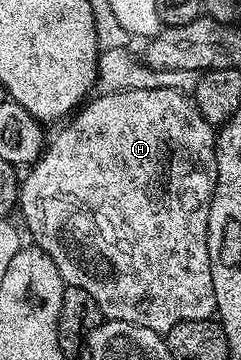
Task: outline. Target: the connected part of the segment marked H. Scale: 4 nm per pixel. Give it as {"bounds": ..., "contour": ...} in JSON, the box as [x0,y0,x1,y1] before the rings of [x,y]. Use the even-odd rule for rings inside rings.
{"bounds":[18,88,218,334],"contour":[[[155,88],[155,89],[154,89],[154,90],[134,90],[134,89],[128,89],[128,90],[126,90],[126,91],[125,91],[125,92],[120,92],[120,93],[112,93],[112,94],[106,94],[106,95],[105,95],[105,96],[96,96],[96,97],[95,97],[95,98],[92,98],[92,99],[89,99],[89,100],[88,100],[88,101],[87,101],[87,103],[85,103],[85,104],[84,104],[84,105],[83,105],[83,107],[81,107],[81,108],[80,108],[80,109],[79,109],[79,111],[77,111],[77,112],[76,112],[76,113],[75,113],[75,115],[73,115],[73,116],[72,116],[72,117],[71,117],[71,119],[69,119],[69,120],[68,120],[68,121],[67,121],[67,123],[65,123],[65,124],[64,124],[64,125],[63,125],[63,127],[64,127],[64,126],[65,126],[65,128],[64,128],[64,129],[62,129],[62,130],[61,130],[61,132],[60,132],[60,133],[58,133],[58,134],[57,134],[57,136],[56,136],[56,137],[54,137],[54,138],[53,138],[53,140],[52,140],[52,137],[51,137],[51,139],[49,139],[49,140],[48,140],[48,141],[47,141],[47,144],[46,144],[46,147],[45,147],[45,149],[44,149],[44,151],[43,151],[43,152],[41,152],[41,154],[40,154],[40,158],[39,158],[39,160],[37,160],[37,161],[36,161],[36,163],[35,163],[35,164],[33,164],[33,165],[31,165],[31,167],[29,167],[29,168],[28,168],[28,169],[27,169],[27,172],[28,172],[28,177],[26,177],[26,178],[25,178],[25,180],[24,180],[24,177],[23,177],[23,180],[22,180],[22,183],[21,183],[21,184],[20,184],[20,198],[19,198],[19,201],[18,201],[18,212],[21,212],[21,214],[22,214],[22,215],[24,215],[24,224],[25,224],[25,225],[24,225],[24,224],[23,224],[23,227],[24,227],[24,228],[25,228],[25,229],[26,229],[26,232],[27,232],[27,228],[26,228],[26,227],[28,227],[28,232],[29,232],[29,234],[30,234],[30,235],[32,235],[32,236],[33,236],[33,238],[34,238],[34,239],[36,239],[36,240],[33,240],[33,241],[36,241],[36,242],[38,242],[38,246],[39,246],[39,247],[40,247],[40,248],[41,248],[41,249],[42,249],[42,251],[44,251],[44,252],[45,252],[45,253],[46,253],[46,254],[50,254],[50,258],[51,258],[51,259],[52,259],[52,261],[53,261],[53,262],[54,262],[54,266],[58,266],[58,274],[62,274],[62,278],[63,278],[63,279],[64,279],[64,282],[65,282],[65,285],[67,285],[67,287],[70,287],[70,288],[77,288],[77,289],[78,289],[78,290],[86,290],[86,294],[90,294],[90,298],[94,298],[94,299],[95,299],[95,300],[96,300],[96,301],[97,301],[97,302],[98,302],[98,306],[99,306],[99,307],[100,307],[100,314],[101,314],[101,317],[104,317],[104,318],[107,318],[107,319],[110,319],[110,320],[121,320],[121,321],[122,321],[122,322],[130,322],[130,323],[131,323],[131,324],[137,324],[137,325],[138,325],[138,326],[142,326],[142,327],[143,327],[143,328],[149,328],[149,329],[150,329],[150,330],[154,330],[154,331],[155,331],[155,332],[158,332],[158,333],[161,333],[161,334],[166,334],[166,333],[167,333],[167,332],[168,332],[168,331],[169,331],[169,330],[171,330],[171,329],[172,329],[172,328],[173,328],[173,327],[174,327],[174,326],[178,326],[178,322],[194,322],[194,321],[195,321],[195,320],[207,320],[207,319],[209,319],[209,317],[211,317],[211,316],[212,316],[212,315],[213,315],[213,313],[215,313],[215,312],[216,312],[216,295],[215,295],[215,294],[214,294],[214,278],[210,278],[210,250],[209,250],[209,249],[208,249],[208,215],[209,215],[209,214],[210,214],[210,206],[211,206],[211,205],[212,205],[212,199],[213,199],[213,198],[214,198],[214,190],[215,190],[215,189],[216,189],[216,137],[217,137],[217,135],[218,135],[218,132],[217,132],[217,129],[216,129],[216,128],[215,128],[215,127],[213,127],[213,125],[210,125],[210,124],[208,124],[208,123],[207,123],[207,122],[206,122],[206,118],[202,118],[202,114],[201,114],[201,113],[200,113],[200,112],[199,112],[199,110],[197,110],[197,109],[196,109],[196,105],[195,105],[195,103],[193,103],[193,101],[192,101],[192,100],[191,100],[191,99],[189,99],[189,97],[188,97],[188,100],[187,100],[187,98],[186,98],[186,97],[184,97],[184,96],[187,96],[187,95],[185,95],[185,93],[184,93],[184,92],[183,92],[183,91],[180,91],[180,90],[177,90],[177,89],[175,89],[175,88]],[[102,196],[104,196],[104,198],[106,198],[106,196],[108,196],[108,206],[116,206],[116,230],[114,230],[114,232],[122,232],[122,230],[118,230],[118,228],[124,228],[124,234],[104,234],[104,232],[100,232],[100,228],[98,228],[98,226],[96,226],[96,224],[94,224],[94,216],[96,216],[96,218],[100,218],[100,214],[98,214],[98,212],[102,212],[102,210],[98,210],[98,208],[100,208],[100,206],[106,206],[106,200],[102,200]],[[74,198],[78,198],[78,208],[80,208],[80,212],[82,212],[82,214],[84,214],[84,210],[88,210],[88,212],[90,212],[90,216],[84,216],[84,220],[86,220],[86,224],[90,224],[90,228],[92,228],[92,230],[90,230],[90,232],[96,232],[96,234],[90,234],[90,244],[92,244],[92,242],[94,242],[94,240],[96,240],[96,246],[100,246],[100,248],[96,248],[96,252],[100,252],[100,254],[102,254],[102,258],[106,258],[106,256],[108,256],[108,258],[112,258],[112,260],[114,260],[114,262],[112,262],[112,260],[110,260],[110,262],[108,262],[108,260],[104,260],[104,262],[102,262],[102,260],[96,260],[96,262],[98,262],[98,264],[76,264],[76,250],[72,250],[72,258],[66,258],[66,252],[64,252],[64,250],[62,250],[62,246],[58,246],[58,228],[60,228],[60,230],[64,230],[64,228],[70,228],[70,224],[68,224],[68,222],[66,222],[66,220],[64,220],[64,218],[66,218],[66,216],[68,216],[68,214],[58,214],[58,210],[62,210],[62,212],[68,212],[68,210],[72,210],[72,216],[74,216]]]}

